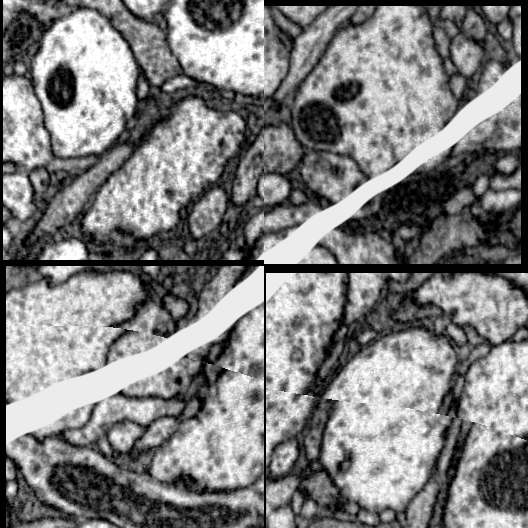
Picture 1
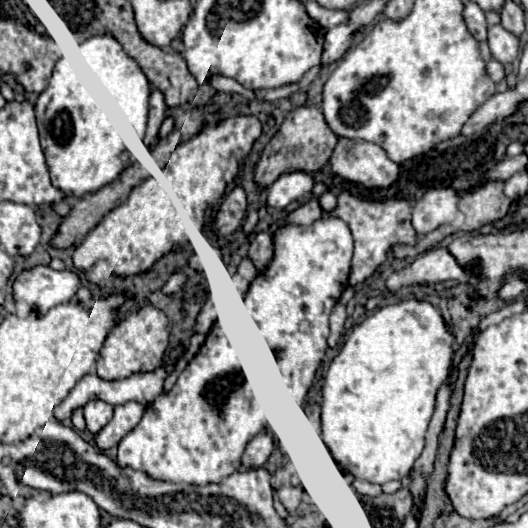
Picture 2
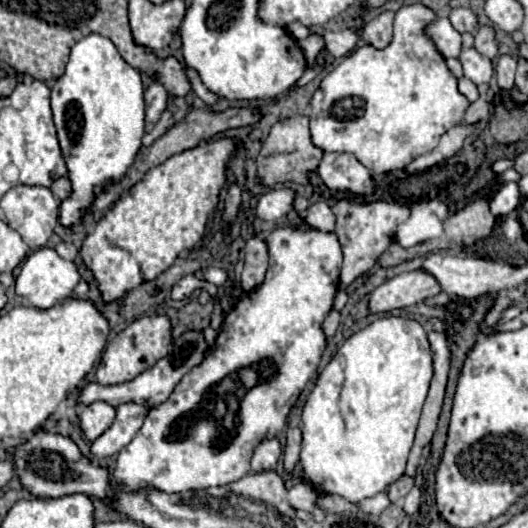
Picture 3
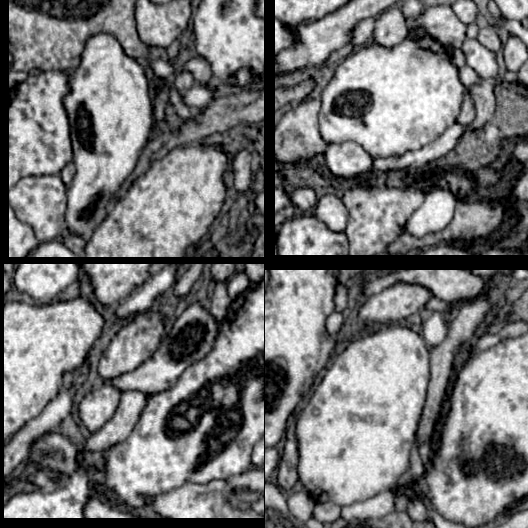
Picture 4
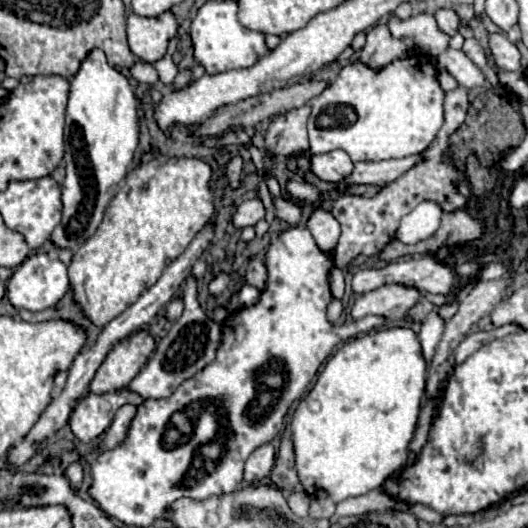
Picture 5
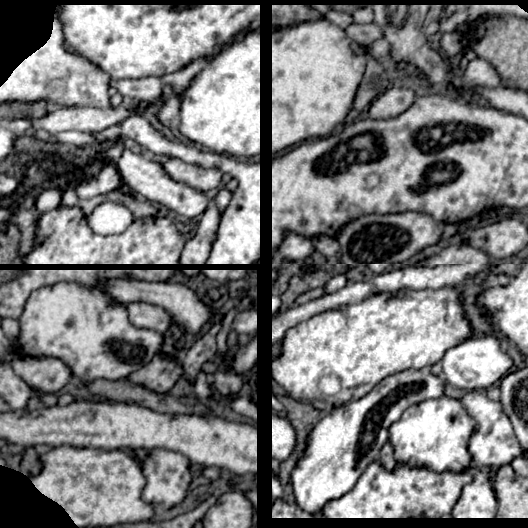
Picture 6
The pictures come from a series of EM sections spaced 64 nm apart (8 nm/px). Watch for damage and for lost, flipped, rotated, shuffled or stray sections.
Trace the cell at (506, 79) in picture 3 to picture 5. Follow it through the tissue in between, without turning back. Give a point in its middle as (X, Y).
(508, 57)

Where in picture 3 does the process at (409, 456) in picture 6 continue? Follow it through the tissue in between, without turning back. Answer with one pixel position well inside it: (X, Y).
(32, 211)

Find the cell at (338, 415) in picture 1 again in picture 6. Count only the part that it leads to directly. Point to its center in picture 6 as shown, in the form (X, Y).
(286, 84)

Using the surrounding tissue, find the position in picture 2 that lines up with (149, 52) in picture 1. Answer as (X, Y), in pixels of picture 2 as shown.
(164, 71)

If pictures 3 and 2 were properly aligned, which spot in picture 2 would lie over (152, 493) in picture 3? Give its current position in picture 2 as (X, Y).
(146, 491)

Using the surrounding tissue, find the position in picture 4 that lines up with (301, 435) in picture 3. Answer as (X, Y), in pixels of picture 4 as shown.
(302, 441)

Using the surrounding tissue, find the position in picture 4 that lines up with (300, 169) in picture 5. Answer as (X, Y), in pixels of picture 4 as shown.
(310, 160)

